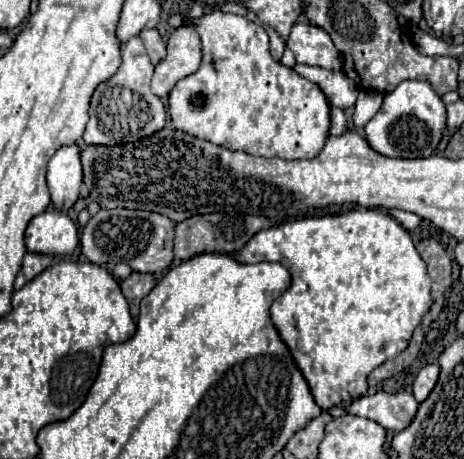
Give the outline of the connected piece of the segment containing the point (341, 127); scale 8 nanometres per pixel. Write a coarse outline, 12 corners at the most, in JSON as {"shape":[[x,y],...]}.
{"shape":[[332,106],[330,134],[338,136],[346,130],[344,110]]}

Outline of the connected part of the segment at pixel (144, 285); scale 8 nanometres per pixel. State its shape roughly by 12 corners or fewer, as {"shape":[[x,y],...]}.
{"shape":[[132,272],[120,282],[134,318],[154,288],[152,274]]}

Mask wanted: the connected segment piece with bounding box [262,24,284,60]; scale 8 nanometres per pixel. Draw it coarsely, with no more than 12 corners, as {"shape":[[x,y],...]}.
{"shape":[[268,24],[262,26],[270,36],[270,54],[280,60],[284,40]]}

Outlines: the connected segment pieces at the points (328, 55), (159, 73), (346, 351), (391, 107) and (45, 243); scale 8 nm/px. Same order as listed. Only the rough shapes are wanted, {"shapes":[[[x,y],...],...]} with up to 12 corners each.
{"shapes":[[[292,26],[288,46],[298,64],[340,70],[343,58],[328,32]],[[190,24],[168,38],[154,68],[152,92],[166,98],[202,62],[200,36]],[[354,208],[260,230],[270,308],[328,410],[430,310],[408,230]],[[406,80],[366,124],[392,158],[428,158],[446,106],[428,82]],[[46,210],[26,228],[34,254],[72,254],[76,224],[68,214]]]}

